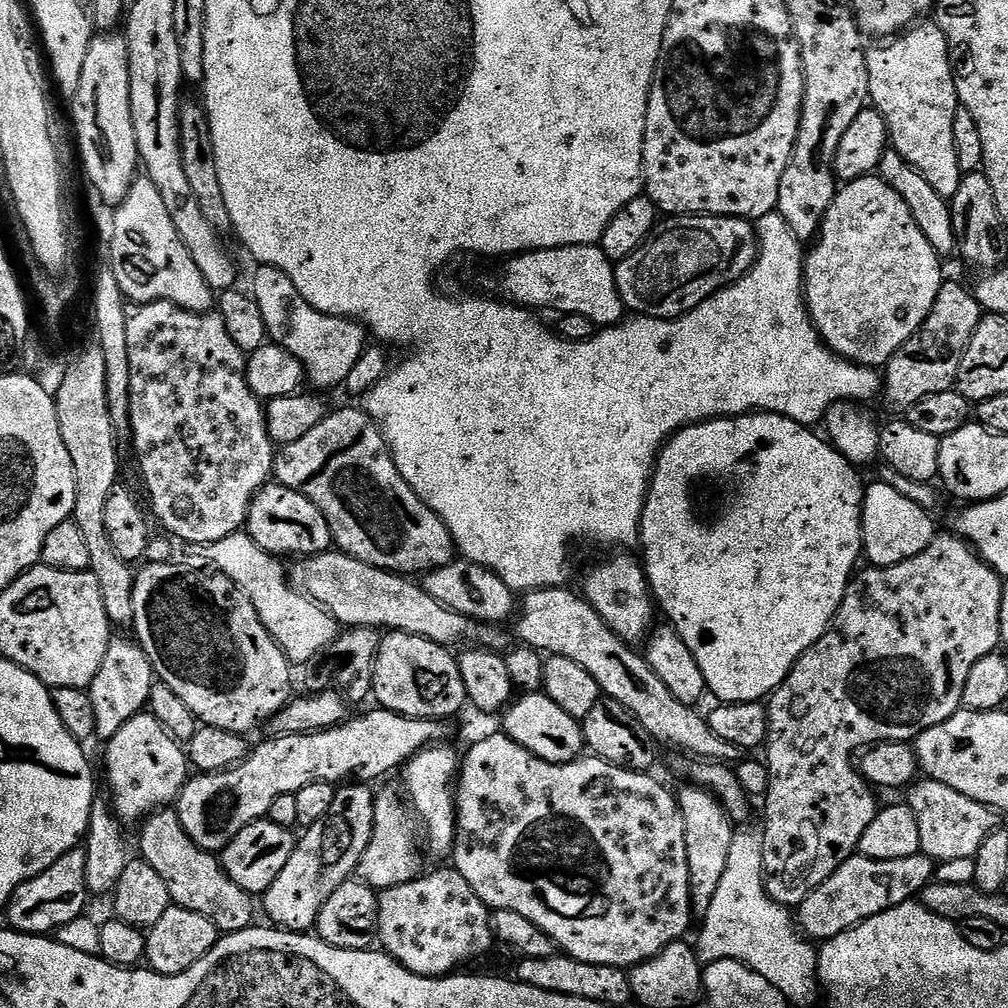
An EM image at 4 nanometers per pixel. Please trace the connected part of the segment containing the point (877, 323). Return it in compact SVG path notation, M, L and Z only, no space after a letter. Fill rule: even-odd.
M869 174L857 180L847 181L837 191L830 210L826 210L824 221L820 223L820 231L811 247L807 249L804 262L804 300L808 303L808 313L818 330L818 334L832 351L840 353L847 360L869 366L887 365L888 360L894 353L920 329L922 322L934 306L934 298L938 298L938 290L944 285L946 279L946 273L940 269L942 257L930 246L925 234L922 234L918 222L915 221L914 214L910 214L906 202L902 202L902 194L898 194L898 190L891 188L885 180L880 179L879 175L876 174Z

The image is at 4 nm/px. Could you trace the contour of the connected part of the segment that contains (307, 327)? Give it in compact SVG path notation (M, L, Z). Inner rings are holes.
M261 264L252 276L251 295L256 297L258 310L262 310L262 318L266 321L268 339L273 344L282 346L282 350L290 350L298 362L302 362L307 383L316 388L340 388L350 378L350 370L354 362L358 362L366 347L366 329L355 320L347 320L344 316L331 316L325 312L314 310L302 294L298 294L298 286L290 282L290 278L282 271L269 264Z

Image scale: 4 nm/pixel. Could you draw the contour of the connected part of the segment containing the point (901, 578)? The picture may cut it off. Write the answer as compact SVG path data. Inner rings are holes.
M937 534L930 542L930 546L926 546L926 550L922 550L920 554L914 554L912 558L906 558L904 562L898 562L894 566L885 568L868 566L865 569L865 572L857 571L849 580L848 589L842 598L840 608L836 611L836 616L824 637L818 642L814 642L814 646L810 646L800 655L798 662L790 670L790 674L766 700L768 710L766 763L770 774L770 786L768 793L762 798L762 804L764 804L764 828L762 827L764 886L770 898L787 906L798 906L806 898L806 894L810 894L815 888L822 886L822 882L826 882L826 878L830 878L830 874L834 874L834 870L838 870L838 866L842 866L842 862L857 855L862 834L866 832L866 826L870 826L870 822L876 817L878 803L876 804L875 794L877 795L877 793L860 775L857 765L854 763L857 753L886 740L915 741L916 737L925 732L927 728L938 726L950 719L954 713L961 711L966 690L966 678L970 678L970 670L974 670L974 662L978 662L978 658L993 655L999 649L996 647L1001 647L1002 644L1000 615L1002 614L1002 594L1006 591L1005 581L961 536Z

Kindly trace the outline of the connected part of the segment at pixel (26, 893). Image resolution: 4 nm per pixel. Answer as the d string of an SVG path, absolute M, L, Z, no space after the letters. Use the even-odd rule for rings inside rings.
M83 847L71 848L54 866L42 870L34 878L30 878L8 901L6 911L13 929L30 936L55 934L60 927L85 915L84 903L90 899L86 882L86 856Z

